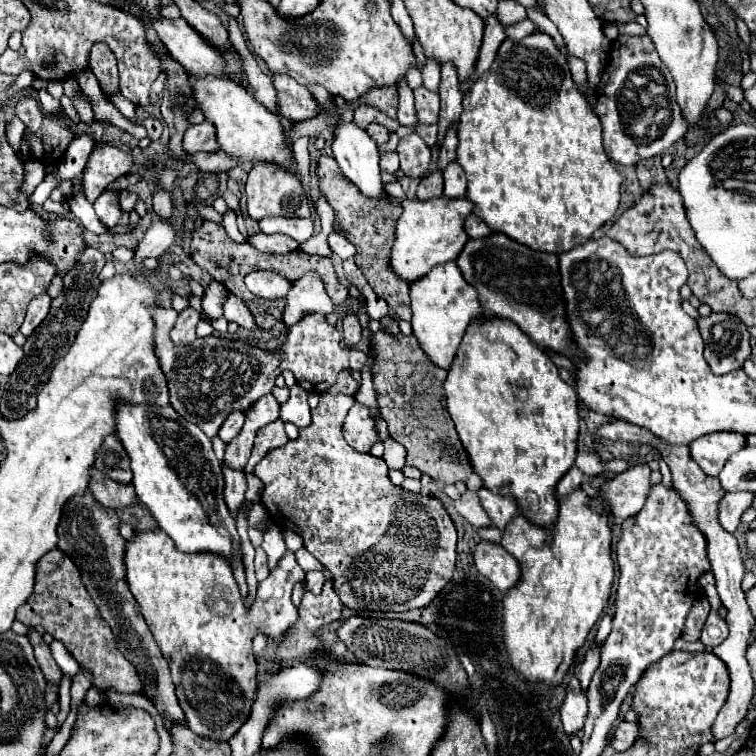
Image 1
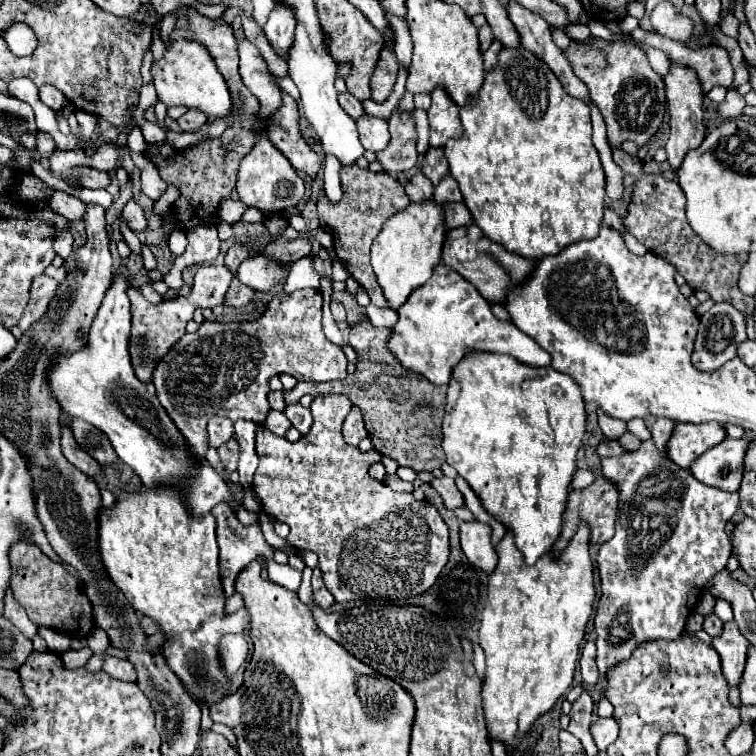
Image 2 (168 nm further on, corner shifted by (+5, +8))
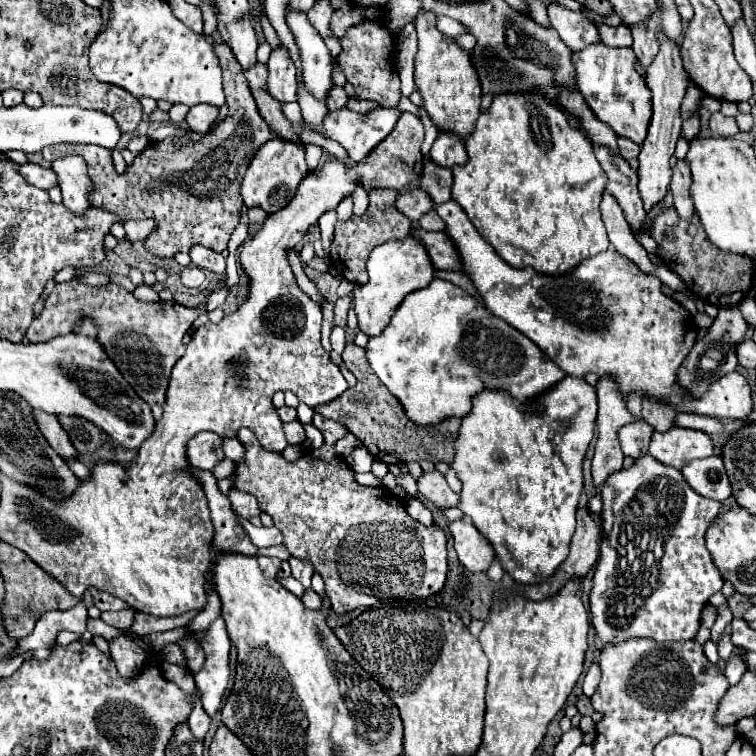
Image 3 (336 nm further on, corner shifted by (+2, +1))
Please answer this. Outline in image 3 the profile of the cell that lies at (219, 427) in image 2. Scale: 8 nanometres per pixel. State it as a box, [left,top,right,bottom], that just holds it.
[188,432,224,470]

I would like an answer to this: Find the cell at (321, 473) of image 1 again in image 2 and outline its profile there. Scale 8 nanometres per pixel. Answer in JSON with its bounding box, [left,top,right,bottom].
[251,397,447,601]

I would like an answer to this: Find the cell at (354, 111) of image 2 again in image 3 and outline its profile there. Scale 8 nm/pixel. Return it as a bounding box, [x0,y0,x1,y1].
[328,86,348,110]

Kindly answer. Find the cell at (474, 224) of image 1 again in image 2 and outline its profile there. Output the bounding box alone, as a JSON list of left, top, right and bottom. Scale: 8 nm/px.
[443,203,471,229]

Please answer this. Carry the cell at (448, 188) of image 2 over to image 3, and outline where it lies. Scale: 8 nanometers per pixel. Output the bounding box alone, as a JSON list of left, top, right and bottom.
[436,200,754,422]

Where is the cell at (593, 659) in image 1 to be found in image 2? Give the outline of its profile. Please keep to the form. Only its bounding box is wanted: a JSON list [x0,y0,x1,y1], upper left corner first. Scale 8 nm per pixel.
[567,691,597,755]

